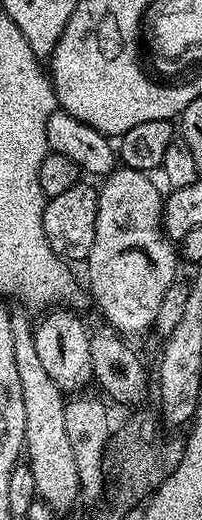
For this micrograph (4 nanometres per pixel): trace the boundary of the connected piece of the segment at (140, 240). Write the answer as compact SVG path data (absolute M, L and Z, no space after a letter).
M125 167L115 168L113 172L107 174L101 182L98 189L98 207L96 209L96 239L92 239L92 251L86 256L84 268L86 268L86 277L90 280L90 293L94 296L94 301L98 304L100 312L106 316L105 324L109 328L117 331L119 334L126 333L142 333L145 329L149 330L154 324L156 315L160 311L160 302L164 300L164 291L168 291L168 287L172 287L172 283L179 276L178 265L180 266L180 257L176 252L175 246L172 244L166 232L162 230L162 203L164 200L163 190L158 190L154 186L153 176L149 172L140 170L132 170Z

